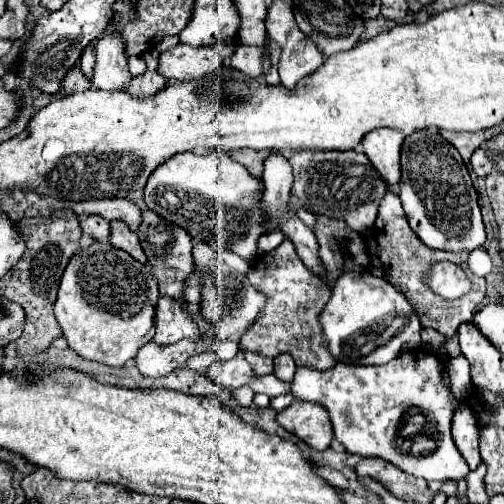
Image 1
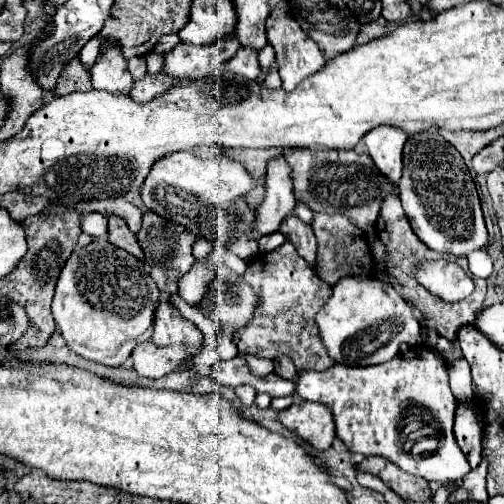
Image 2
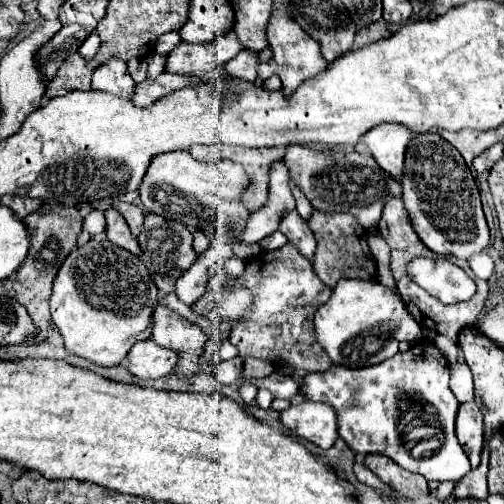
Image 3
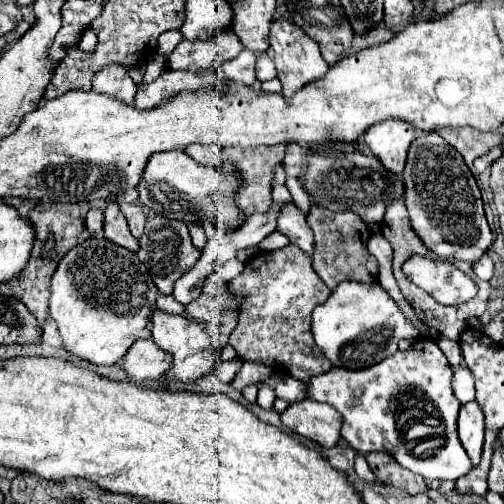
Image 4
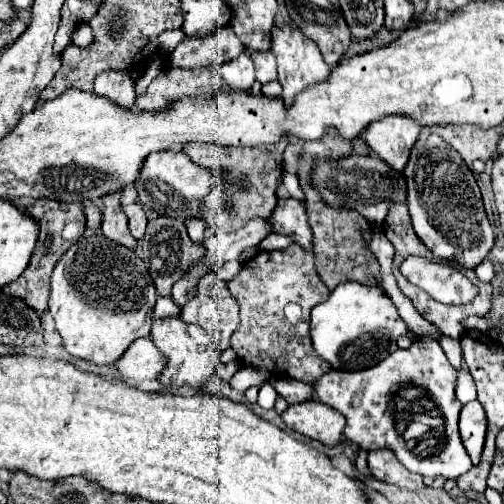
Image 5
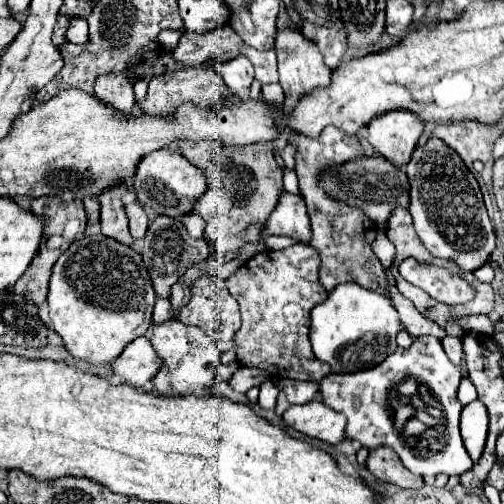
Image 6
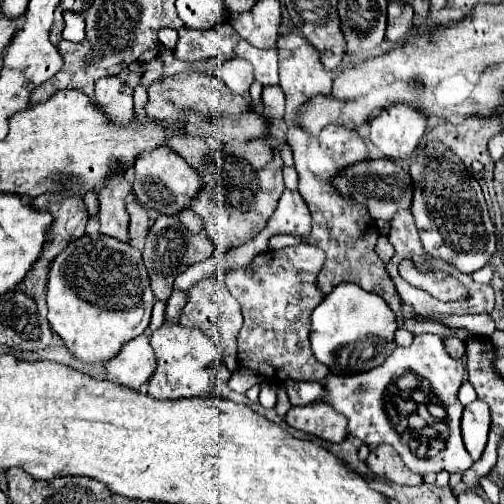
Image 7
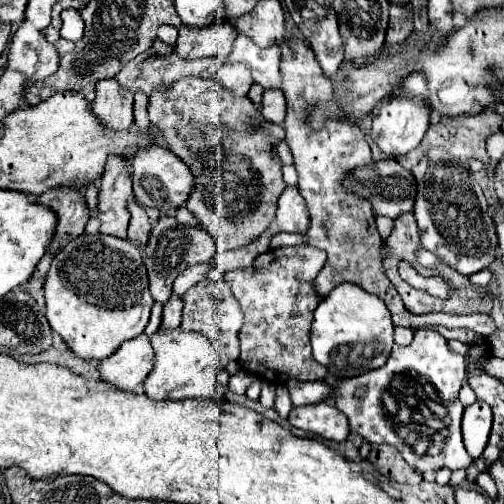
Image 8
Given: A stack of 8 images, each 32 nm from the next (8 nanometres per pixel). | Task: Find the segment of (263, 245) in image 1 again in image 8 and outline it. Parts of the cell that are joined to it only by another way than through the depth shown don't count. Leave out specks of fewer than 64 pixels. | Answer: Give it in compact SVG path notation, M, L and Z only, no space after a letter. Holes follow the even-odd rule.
M276 234L270 240L270 248L276 250L276 248L284 248L284 246L296 246L302 242L304 242L302 234Z

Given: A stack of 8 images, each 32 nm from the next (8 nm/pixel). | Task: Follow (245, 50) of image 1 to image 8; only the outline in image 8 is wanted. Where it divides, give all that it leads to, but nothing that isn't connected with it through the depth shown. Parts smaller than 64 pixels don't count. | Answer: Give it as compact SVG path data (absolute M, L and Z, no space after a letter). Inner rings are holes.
M224 62L218 76L220 76L224 88L228 88L234 96L246 96L252 86L252 74L248 72L248 64Z

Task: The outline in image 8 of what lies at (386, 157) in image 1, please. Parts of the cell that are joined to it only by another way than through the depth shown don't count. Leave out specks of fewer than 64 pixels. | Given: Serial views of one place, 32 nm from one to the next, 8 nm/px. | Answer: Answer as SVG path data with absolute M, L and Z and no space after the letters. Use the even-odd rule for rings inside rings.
M414 72L404 80L404 86L406 86L406 96L384 102L380 106L378 116L374 116L372 130L370 130L370 136L376 142L376 146L384 154L394 156L394 158L402 158L410 150L414 150L422 142L422 138L430 126L430 108L426 106L426 96L424 96L428 92L428 88L426 88L424 76Z

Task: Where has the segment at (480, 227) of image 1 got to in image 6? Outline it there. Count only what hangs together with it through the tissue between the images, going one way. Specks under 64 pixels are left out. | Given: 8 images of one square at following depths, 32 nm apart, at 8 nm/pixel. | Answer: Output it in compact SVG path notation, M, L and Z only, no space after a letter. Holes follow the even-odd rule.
M440 138L420 142L406 168L410 182L410 214L422 244L436 256L452 260L462 272L472 272L488 262L494 250L494 228L486 214L480 186L462 158Z

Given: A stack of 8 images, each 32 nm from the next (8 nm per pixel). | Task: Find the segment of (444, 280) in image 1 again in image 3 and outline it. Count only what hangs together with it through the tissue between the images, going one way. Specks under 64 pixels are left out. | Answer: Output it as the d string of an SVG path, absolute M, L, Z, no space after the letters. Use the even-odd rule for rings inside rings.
M414 258L408 264L408 274L418 286L422 286L444 304L468 300L476 292L474 280L468 278L462 268L446 258Z

